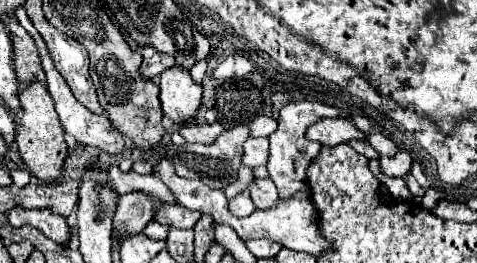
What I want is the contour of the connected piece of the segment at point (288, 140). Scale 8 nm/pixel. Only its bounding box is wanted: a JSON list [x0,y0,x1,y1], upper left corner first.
[266,101,340,197]

